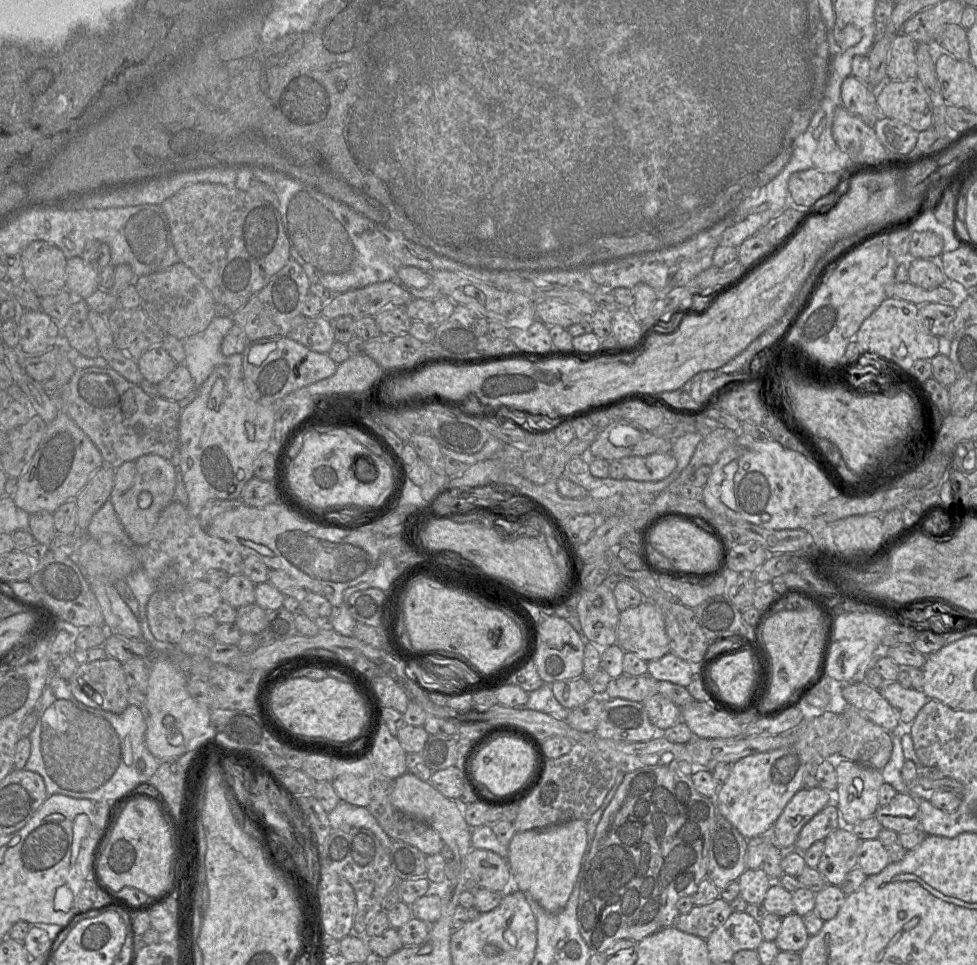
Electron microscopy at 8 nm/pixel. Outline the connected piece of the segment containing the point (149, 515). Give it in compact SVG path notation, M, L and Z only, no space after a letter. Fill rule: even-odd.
M157 454L126 461L115 469L109 500L125 532L138 547L145 547L150 541L161 512L173 500L175 486L176 468Z

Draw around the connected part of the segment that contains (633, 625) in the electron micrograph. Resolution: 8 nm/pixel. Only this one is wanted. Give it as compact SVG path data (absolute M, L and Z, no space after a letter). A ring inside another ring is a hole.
M643 601L620 612L616 644L645 661L670 652L665 622L653 601Z

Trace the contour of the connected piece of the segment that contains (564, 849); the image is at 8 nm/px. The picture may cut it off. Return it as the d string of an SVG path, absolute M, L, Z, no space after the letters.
M571 820L542 830L515 833L507 846L512 884L547 912L562 911L576 883L586 846L585 820Z

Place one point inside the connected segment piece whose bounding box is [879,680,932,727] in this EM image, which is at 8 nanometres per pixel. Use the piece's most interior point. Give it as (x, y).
(906, 703)

